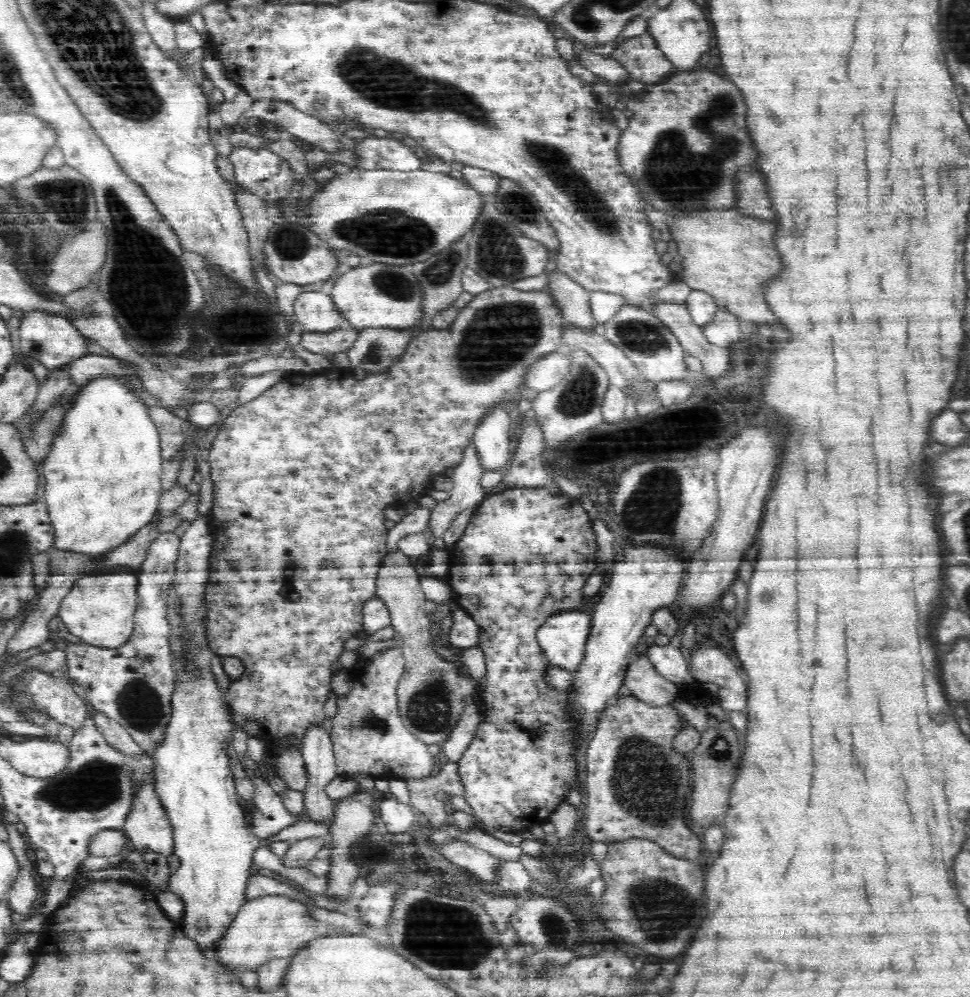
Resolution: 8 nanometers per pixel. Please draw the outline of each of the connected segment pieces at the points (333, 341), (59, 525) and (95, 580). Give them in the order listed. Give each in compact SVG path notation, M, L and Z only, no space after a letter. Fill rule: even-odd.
M358 327L347 330L338 329L329 333L312 333L305 331L300 344L316 354L330 354L335 352L348 352L354 342L358 340L361 329Z
M100 376L88 382L78 393L78 400L68 415L65 428L54 440L54 446L42 464L46 484L41 500L46 503L47 519L54 535L53 548L84 556L87 562L96 564L108 560L110 552L120 548L141 526L148 524L159 508L164 491L160 479L163 458L159 451L159 436L148 419L142 400L126 389L118 378L111 376Z
M128 570L116 572L114 576L100 574L75 580L70 590L60 599L57 616L62 619L61 625L91 646L105 650L122 647L137 628L134 614L138 610L138 577Z

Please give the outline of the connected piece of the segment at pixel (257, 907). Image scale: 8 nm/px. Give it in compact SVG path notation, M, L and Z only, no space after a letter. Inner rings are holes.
M262 896L242 903L238 914L227 924L222 936L213 948L215 964L221 968L221 976L239 981L240 974L258 972L272 960L294 958L302 948L317 936L314 934L315 919L307 914L306 906L300 901L283 896Z

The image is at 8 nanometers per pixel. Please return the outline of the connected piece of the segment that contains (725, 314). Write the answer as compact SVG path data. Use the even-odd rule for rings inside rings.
M716 309L708 322L701 326L702 334L708 342L729 349L730 344L741 340L740 320L726 309Z

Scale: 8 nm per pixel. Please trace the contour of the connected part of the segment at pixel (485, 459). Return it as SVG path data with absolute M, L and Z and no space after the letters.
M505 408L492 410L490 417L487 417L475 430L473 434L473 451L475 452L478 466L482 472L500 472L508 466L510 458L512 458L512 435L509 433L511 420Z

